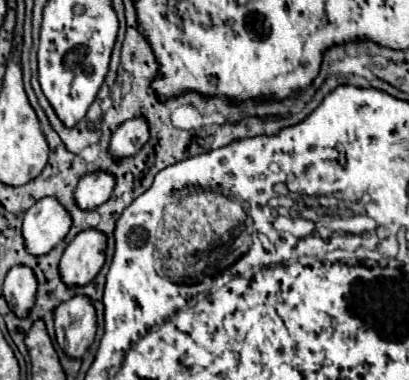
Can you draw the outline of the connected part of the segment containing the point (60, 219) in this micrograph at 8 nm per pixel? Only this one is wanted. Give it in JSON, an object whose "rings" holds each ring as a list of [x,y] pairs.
{"rings":[[[56,196],[40,198],[24,216],[22,234],[30,254],[48,254],[58,242],[64,240],[72,226],[68,210]]]}

